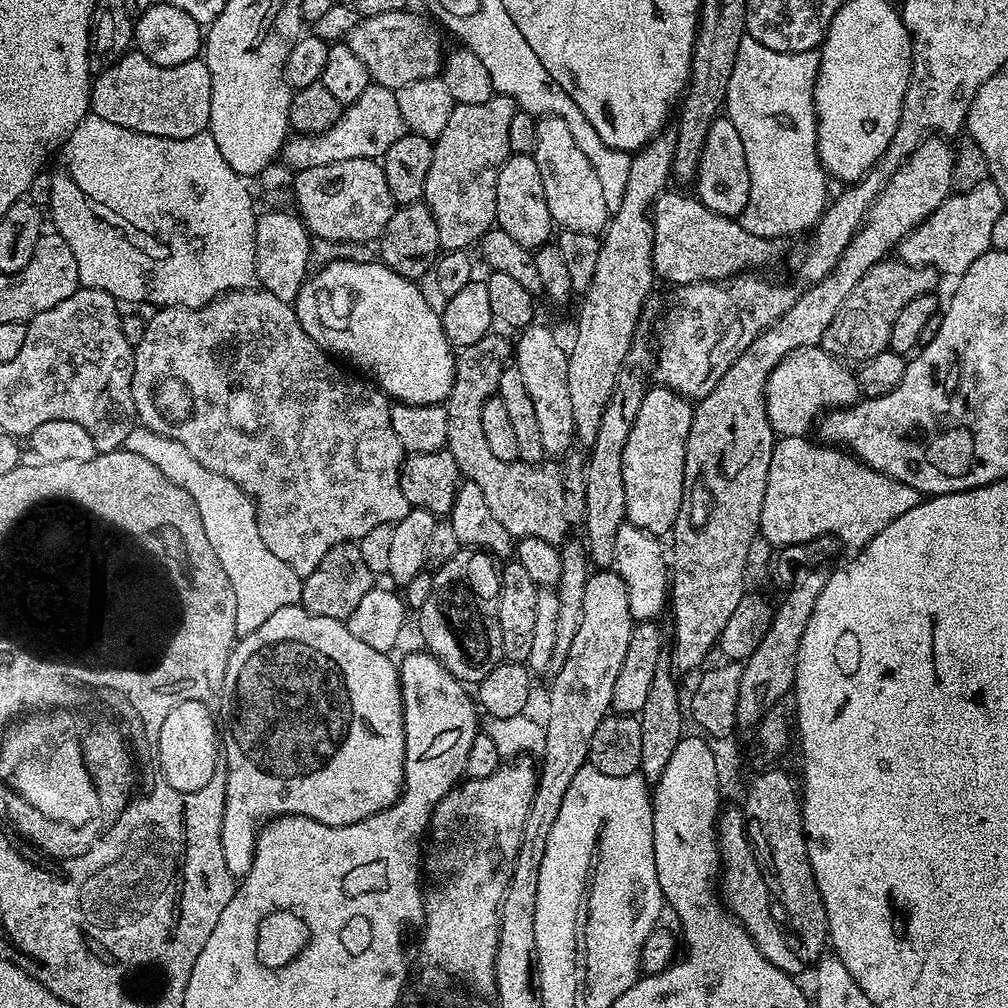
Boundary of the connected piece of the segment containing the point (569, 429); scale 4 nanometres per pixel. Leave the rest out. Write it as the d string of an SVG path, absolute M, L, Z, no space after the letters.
M533 322L519 333L514 340L514 366L526 382L530 402L534 402L534 415L538 417L538 431L542 433L542 446L552 458L560 458L571 444L574 444L576 427L574 410L570 406L568 385L568 354L565 345L556 341L556 336L544 324Z

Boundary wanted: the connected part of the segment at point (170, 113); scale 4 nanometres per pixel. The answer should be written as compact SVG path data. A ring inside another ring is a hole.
M129 50L125 52L121 60L115 60L109 68L103 69L97 76L100 77L97 80L95 77L90 84L90 112L93 116L106 118L106 122L114 122L114 126L126 126L135 132L150 134L151 136L165 136L166 138L190 138L194 134L207 129L210 122L210 70L205 66L203 59L197 58L185 64L167 68L166 66L158 66L154 62L150 62L150 58L146 58L138 50Z

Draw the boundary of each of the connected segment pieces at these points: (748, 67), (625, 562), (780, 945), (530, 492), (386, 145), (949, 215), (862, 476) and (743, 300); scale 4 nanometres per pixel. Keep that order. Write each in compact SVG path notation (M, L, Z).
M747 34L742 38L742 42L738 42L738 50L734 54L734 68L730 70L730 78L728 79L726 115L730 122L734 122L734 130L738 130L738 138L742 138L742 150L746 150L746 170L750 174L750 198L738 219L742 227L750 230L750 234L755 236L764 237L767 240L776 240L781 238L780 236L786 236L794 232L805 231L804 233L807 233L815 225L816 221L820 219L826 205L829 203L830 192L828 196L827 184L829 181L826 179L824 169L820 167L820 159L816 153L816 111L812 101L812 91L816 85L816 71L819 65L820 54L816 50L810 52L779 52L778 50L770 50L766 46L762 46L762 42L758 42L753 36Z
M625 522L614 538L615 572L626 582L626 599L630 602L633 621L652 622L660 611L665 611L670 600L670 568L666 563L666 548L654 534Z
M725 807L721 811L718 817L718 843L722 865L718 888L722 893L722 900L727 911L752 935L753 942L766 958L766 962L778 966L778 970L788 973L793 978L799 977L799 972L804 968L805 957L795 947L792 949L788 945L788 940L784 937L785 929L783 927L780 929L776 925L776 916L772 913L774 901L762 878L762 870L758 866L752 844L748 840L744 813L739 807Z
M489 334L474 342L474 346L459 349L456 356L456 373L446 401L448 409L446 451L454 454L461 473L472 480L474 486L478 486L478 490L482 490L486 506L490 506L494 518L498 518L498 522L506 526L506 530L513 538L529 536L559 545L565 539L564 531L569 531L570 528L569 512L564 512L564 491L560 492L560 488L524 488L524 472L528 472L528 464L519 458L510 462L494 458L482 434L480 407L494 392L490 376L488 380L488 356L504 356L510 352L510 340L496 335Z
M370 82L366 86L366 90L362 90L362 96L352 104L347 105L341 111L338 122L334 122L325 132L319 132L313 136L307 134L289 135L288 139L284 141L282 160L284 158L292 170L309 168L310 166L326 166L330 162L346 162L346 158L376 160L383 157L384 152L390 150L390 146L394 146L394 142L398 142L398 138L402 138L405 134L406 129L402 122L402 113L398 110L398 98L395 91L381 84Z
M991 182L974 186L969 192L950 195L917 228L900 239L899 259L912 266L935 268L937 273L944 275L945 272L959 278L983 252L991 249L990 229L1005 212L1006 202L998 186Z
M807 435L782 436L772 448L759 530L759 535L766 543L783 546L801 544L819 536L835 536L841 545L853 544L853 549L859 550L882 530L886 530L894 518L902 518L906 510L914 510L914 506L920 504L922 494L914 490L914 486L906 486L906 482L898 482L874 470L839 446L808 439Z
M741 274L732 277L727 282L713 282L701 280L698 284L683 285L676 305L664 316L664 325L660 328L660 344L658 340L658 359L654 364L654 373L663 387L674 390L689 401L698 402L718 386L718 378L730 370L730 366L790 306L794 306L798 295L798 288L792 284L771 284L763 280L760 274Z

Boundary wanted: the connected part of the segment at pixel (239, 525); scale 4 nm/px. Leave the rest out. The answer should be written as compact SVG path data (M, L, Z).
M143 426L133 427L132 433L126 438L123 451L142 454L142 458L146 458L146 462L158 466L158 470L162 470L164 476L172 477L172 481L188 497L196 501L196 509L200 516L204 518L206 538L210 538L210 546L214 546L217 556L220 557L220 565L228 579L227 587L232 588L236 595L234 626L236 627L237 637L254 634L254 630L258 630L258 626L262 626L262 622L266 622L266 618L270 618L270 614L282 610L286 604L300 604L301 576L294 574L294 570L290 570L290 566L286 566L286 562L282 562L282 558L274 558L274 554L270 554L266 542L262 542L262 538L258 534L256 506L245 497L243 492L237 489L234 482L222 478L217 472L206 470L206 466L202 466L193 456L189 456L187 452L181 449L177 440L171 440L162 434L151 432L149 428Z

